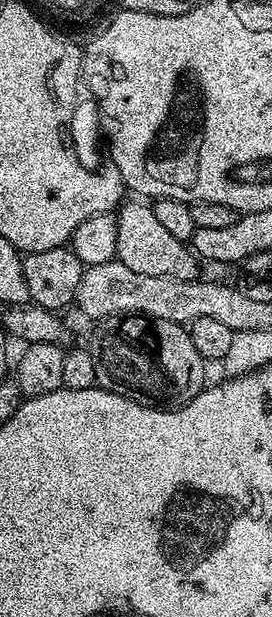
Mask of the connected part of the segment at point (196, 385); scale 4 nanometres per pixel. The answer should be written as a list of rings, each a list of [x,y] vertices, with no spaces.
[[[126,314],[115,318],[105,318],[99,323],[96,339],[90,343],[90,349],[96,361],[96,386],[115,394],[126,396],[140,406],[159,406],[175,408],[184,406],[194,396],[198,396],[206,385],[204,366],[206,359],[194,348],[187,329],[179,322],[148,318],[145,314]]]

